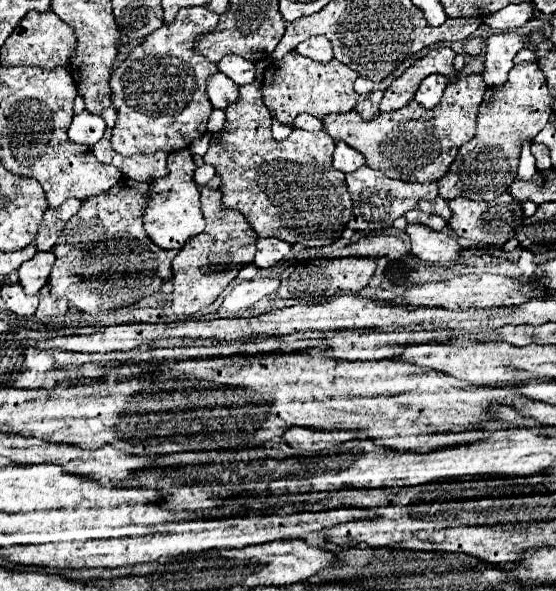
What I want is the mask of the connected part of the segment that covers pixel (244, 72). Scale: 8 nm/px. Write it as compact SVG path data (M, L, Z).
M225 55L217 65L219 65L219 71L231 77L237 85L247 85L255 81L255 63L239 55Z

